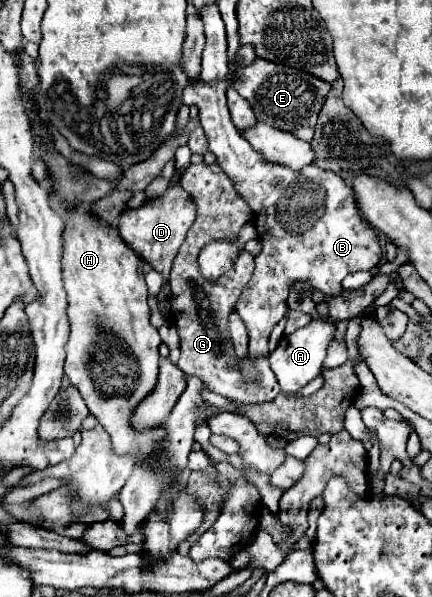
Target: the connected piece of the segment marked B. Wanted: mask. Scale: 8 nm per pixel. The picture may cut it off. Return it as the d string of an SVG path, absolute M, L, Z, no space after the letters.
M188 80L184 88L184 104L198 106L200 126L204 132L210 130L210 152L218 158L218 164L232 180L236 192L256 216L262 250L256 256L256 270L236 304L236 312L248 328L248 354L262 356L262 352L268 354L268 336L274 324L286 314L288 288L294 282L310 282L312 288L336 296L342 292L342 280L350 272L372 270L380 262L382 250L378 246L376 230L372 230L360 216L354 202L354 190L346 186L340 176L314 164L304 166L302 170L292 170L284 164L266 160L250 148L230 120L226 88L226 80Z

